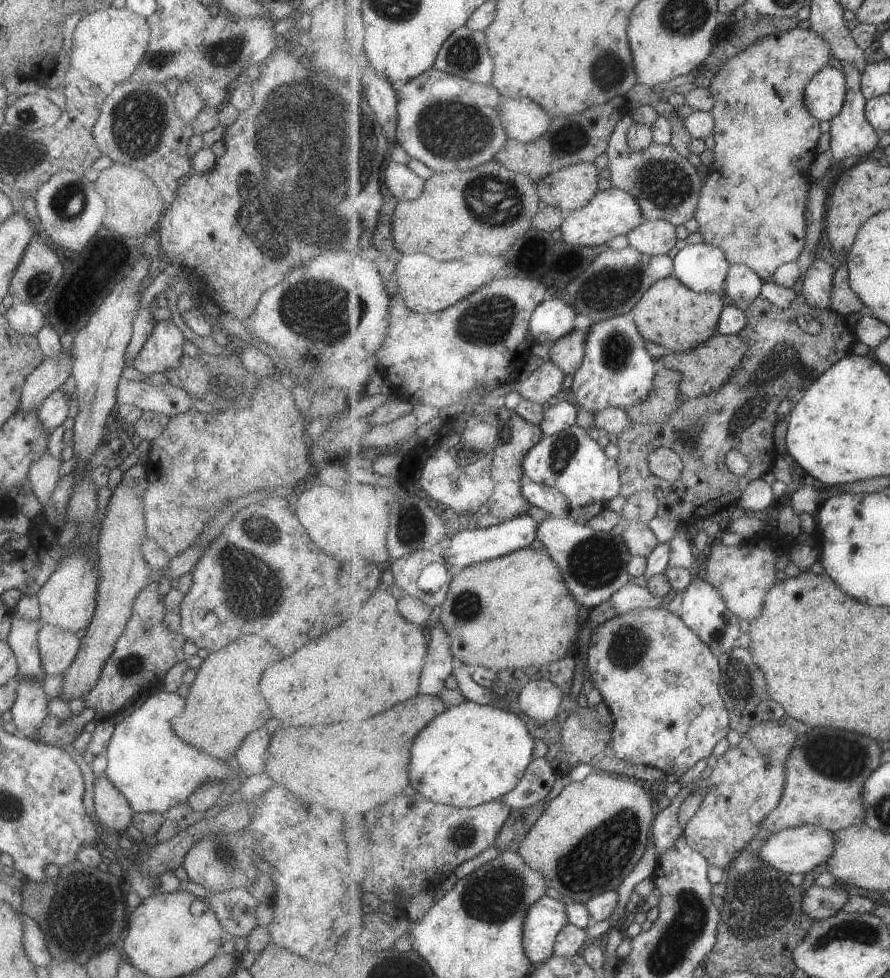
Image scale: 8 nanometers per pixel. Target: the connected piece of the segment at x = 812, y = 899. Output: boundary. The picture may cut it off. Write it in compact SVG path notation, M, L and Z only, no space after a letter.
M813 884L803 898L803 912L811 916L814 921L825 920L835 916L851 900L847 887L822 887Z

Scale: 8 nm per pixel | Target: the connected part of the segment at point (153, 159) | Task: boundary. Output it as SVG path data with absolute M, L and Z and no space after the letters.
M127 79L116 84L100 108L99 116L92 126L92 135L99 152L107 156L113 163L119 165L129 165L141 172L145 172L156 186L159 196L165 206L173 202L177 188L185 182L186 176L191 172L191 157L188 156L187 142L193 134L192 122L183 122L175 110L173 97L168 93L165 84L161 82L151 82L151 84L141 84L138 81Z

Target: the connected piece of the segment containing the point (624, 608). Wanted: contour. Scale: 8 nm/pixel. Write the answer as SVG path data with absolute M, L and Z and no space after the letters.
M627 583L609 600L618 614L625 614L635 608L656 609L666 608L669 598L655 596L648 587L641 587L634 583Z

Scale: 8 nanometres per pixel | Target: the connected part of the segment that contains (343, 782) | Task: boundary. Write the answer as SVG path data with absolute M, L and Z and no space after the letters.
M419 693L416 697L396 704L395 708L377 714L365 722L339 722L329 726L305 728L305 756L303 756L303 728L280 728L271 734L264 773L275 785L282 786L304 801L315 802L323 808L331 808L341 814L365 814L375 806L393 800L397 794L401 794L407 788L413 738L421 730L425 730L434 718L447 710L449 704L438 695Z

